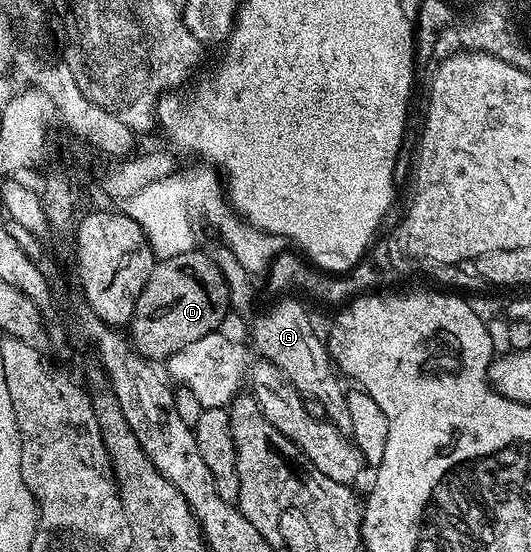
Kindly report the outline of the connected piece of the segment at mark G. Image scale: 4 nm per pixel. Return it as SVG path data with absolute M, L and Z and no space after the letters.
M287 295L276 300L276 305L268 307L255 317L251 325L250 344L264 361L273 363L287 378L290 388L304 398L312 397L321 402L326 420L345 434L351 433L348 390L339 382L340 374L327 354L327 347L321 333L315 330L307 309L294 296Z

